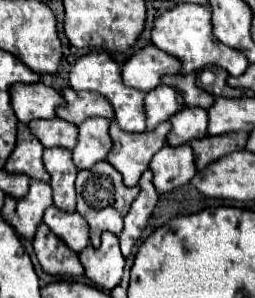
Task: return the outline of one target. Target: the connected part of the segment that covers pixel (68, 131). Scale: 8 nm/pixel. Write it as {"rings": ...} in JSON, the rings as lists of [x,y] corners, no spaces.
{"rings":[[[61,118],[31,120],[29,130],[45,148],[61,146],[61,148],[73,150],[77,142],[77,126],[71,122],[63,122]]]}

